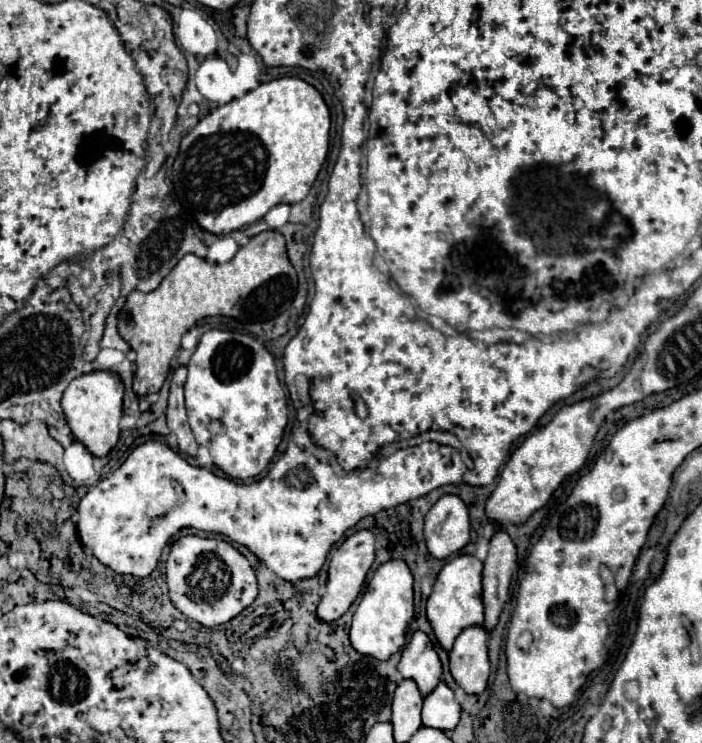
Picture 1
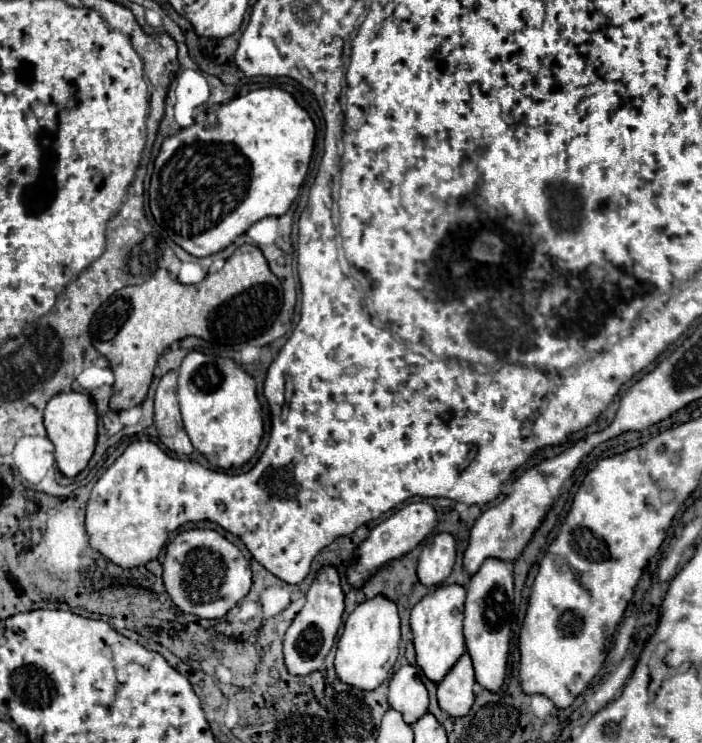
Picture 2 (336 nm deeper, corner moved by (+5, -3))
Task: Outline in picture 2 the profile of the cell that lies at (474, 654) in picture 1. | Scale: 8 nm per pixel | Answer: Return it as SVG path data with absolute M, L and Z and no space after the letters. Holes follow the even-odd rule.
M468 653L450 669L444 681L438 685L438 705L450 717L468 715L474 703L474 669Z

